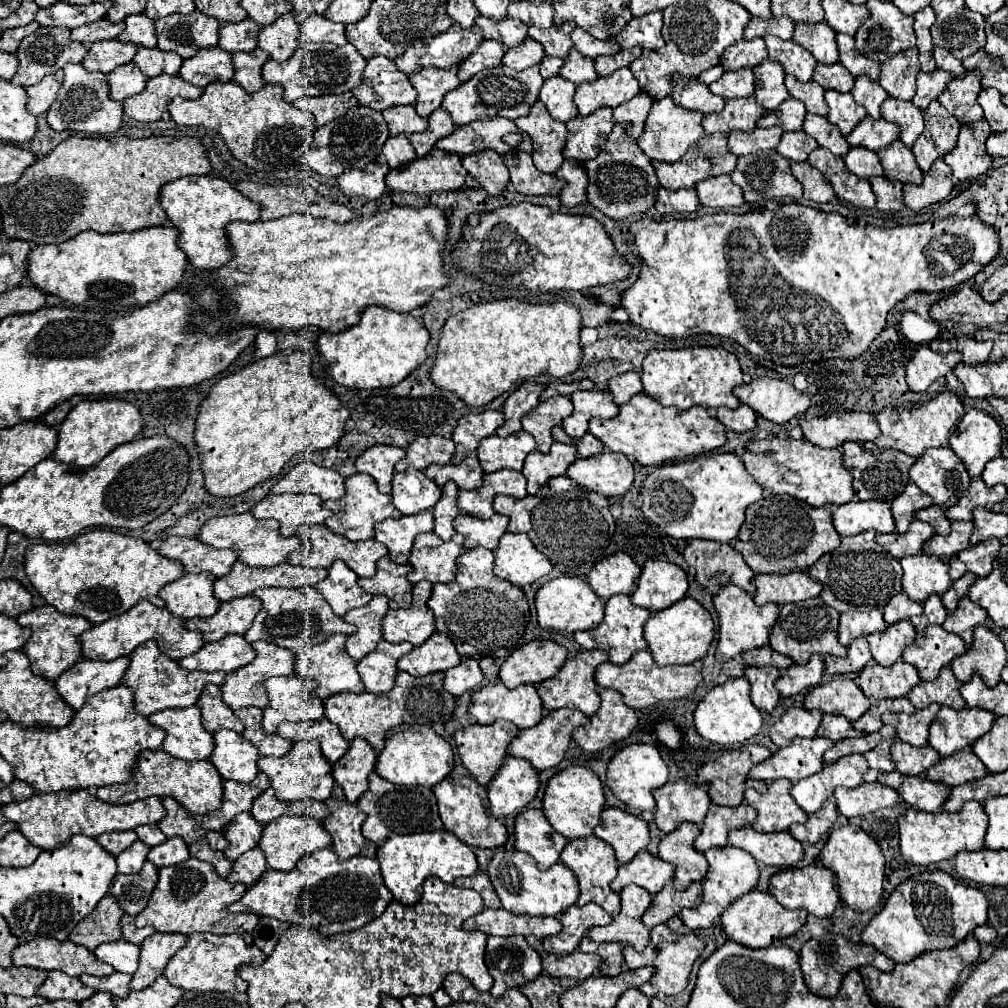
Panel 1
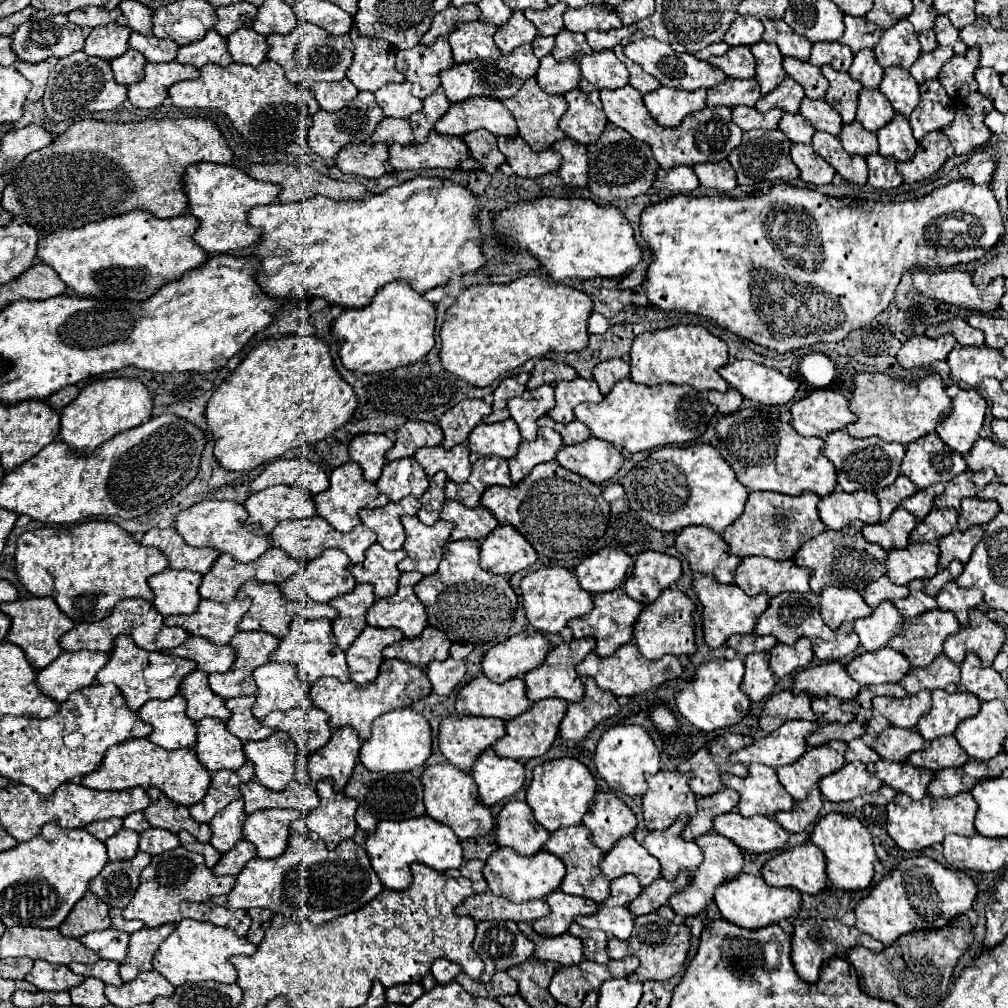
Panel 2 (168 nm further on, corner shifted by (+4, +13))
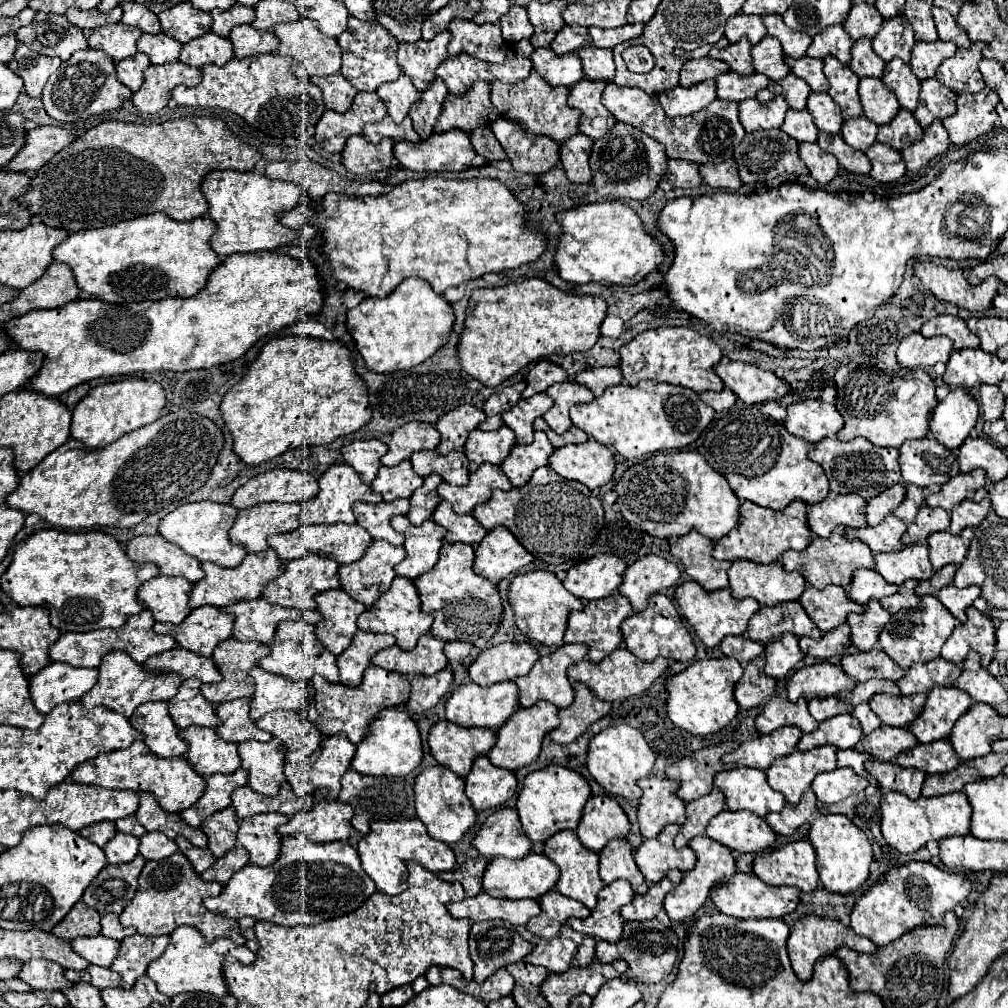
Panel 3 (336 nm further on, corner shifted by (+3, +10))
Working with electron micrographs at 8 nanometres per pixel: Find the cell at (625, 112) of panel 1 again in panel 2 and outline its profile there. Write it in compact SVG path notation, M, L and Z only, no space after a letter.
M630 84L618 88L618 90L602 90L600 100L602 108L608 116L608 120L614 126L620 126L628 130L634 138L644 140L650 144L654 158L658 164L668 170L672 166L684 164L684 166L694 166L700 162L720 162L728 158L728 154L740 144L742 140L742 130L732 122L732 110L730 108L702 108L694 116L686 116L678 128L662 128L656 124L656 120L650 116L650 112L644 106L642 92L632 88Z

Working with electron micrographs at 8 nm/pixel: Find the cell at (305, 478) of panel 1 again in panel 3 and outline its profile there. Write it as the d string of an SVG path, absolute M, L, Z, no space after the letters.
M273 469L249 479L239 491L235 491L231 505L247 509L265 501L303 503L319 493L317 479L297 469Z

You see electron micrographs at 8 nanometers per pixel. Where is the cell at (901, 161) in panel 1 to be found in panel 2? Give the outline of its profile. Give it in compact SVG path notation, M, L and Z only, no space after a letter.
M896 114L876 134L878 134L878 144L880 144L880 154L896 158L898 162L910 160L910 156L914 156L918 148L918 142L912 136L908 118L902 118L900 114Z

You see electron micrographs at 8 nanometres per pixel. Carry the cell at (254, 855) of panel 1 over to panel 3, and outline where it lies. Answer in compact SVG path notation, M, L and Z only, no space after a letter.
M237 845L231 851L227 851L223 857L219 857L213 863L213 867L209 867L205 873L201 873L201 879L203 881L219 881L221 885L225 885L247 863L249 863L247 851L241 845Z

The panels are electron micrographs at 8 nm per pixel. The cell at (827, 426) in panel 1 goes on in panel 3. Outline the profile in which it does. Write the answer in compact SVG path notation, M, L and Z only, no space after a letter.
M807 399L787 407L785 429L809 443L819 443L825 437L835 437L843 429L843 417L831 403Z

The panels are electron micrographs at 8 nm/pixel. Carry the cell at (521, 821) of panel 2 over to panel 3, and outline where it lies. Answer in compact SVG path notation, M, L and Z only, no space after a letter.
M505 807L505 809L497 809L495 813L491 813L487 817L487 821L479 829L479 833L475 835L471 845L483 857L497 857L497 855L501 855L501 857L507 857L507 859L519 859L519 857L525 857L527 853L531 853L533 841L525 835L525 831L521 827L521 821L519 821L519 815L517 815L517 809Z

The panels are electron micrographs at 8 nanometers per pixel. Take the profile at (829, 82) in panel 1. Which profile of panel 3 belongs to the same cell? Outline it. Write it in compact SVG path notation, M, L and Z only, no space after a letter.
M831 27L831 31L823 31L823 35L817 35L813 39L813 43L807 49L807 55L815 59L825 59L827 55L833 55L841 63L849 63L851 47L853 41L847 35L847 31L843 27Z

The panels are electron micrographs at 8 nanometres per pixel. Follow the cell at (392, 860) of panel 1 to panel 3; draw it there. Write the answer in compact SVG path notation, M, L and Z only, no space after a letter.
M419 819L405 821L375 821L371 833L359 841L359 857L365 873L375 879L381 893L397 895L407 887L407 861L417 861L433 873L451 871L455 867L455 853L443 841L435 841L427 835L427 827Z

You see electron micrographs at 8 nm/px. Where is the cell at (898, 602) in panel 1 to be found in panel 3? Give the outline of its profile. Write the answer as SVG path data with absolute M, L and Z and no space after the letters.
M859 569L859 571L855 571L855 579L851 581L849 597L859 605L867 605L871 599L895 595L897 591L899 591L899 587L893 583L887 583L877 571Z

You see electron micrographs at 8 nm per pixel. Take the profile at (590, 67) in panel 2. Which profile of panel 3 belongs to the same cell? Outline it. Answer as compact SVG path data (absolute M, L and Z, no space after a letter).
M591 45L591 47L581 47L577 55L583 63L583 73L589 81L603 81L603 83L613 81L615 65L611 49L597 49Z

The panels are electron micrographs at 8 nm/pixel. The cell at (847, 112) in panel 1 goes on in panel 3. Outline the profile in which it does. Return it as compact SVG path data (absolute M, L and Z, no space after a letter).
M825 57L823 59L825 67L825 77L829 79L829 95L831 99L841 107L843 111L843 119L853 119L859 117L861 111L861 101L857 95L857 87L859 87L859 77L849 69L849 65L839 63L835 57Z

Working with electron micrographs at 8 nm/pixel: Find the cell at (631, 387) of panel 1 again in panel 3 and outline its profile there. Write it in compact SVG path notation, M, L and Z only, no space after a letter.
M597 367L597 369L585 369L577 373L575 381L587 385L595 397L601 397L607 387L623 383L623 375L619 367Z

